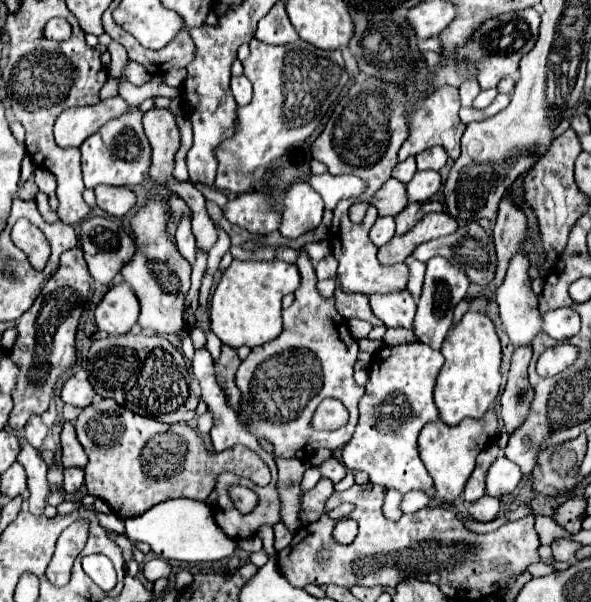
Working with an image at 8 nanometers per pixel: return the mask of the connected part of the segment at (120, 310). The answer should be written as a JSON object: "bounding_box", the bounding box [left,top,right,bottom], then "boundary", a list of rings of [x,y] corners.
{"bounding_box":[95,284,139,334],"boundary":[[[115,284],[95,310],[99,330],[107,334],[127,334],[139,316],[139,300],[135,292],[125,284]]]}

